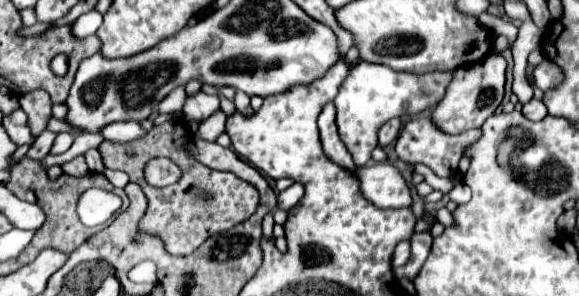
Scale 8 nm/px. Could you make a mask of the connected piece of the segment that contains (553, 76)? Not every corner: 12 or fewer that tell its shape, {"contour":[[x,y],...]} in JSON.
{"contour":[[548,59],[534,69],[534,83],[548,91],[562,81],[562,73]]}

